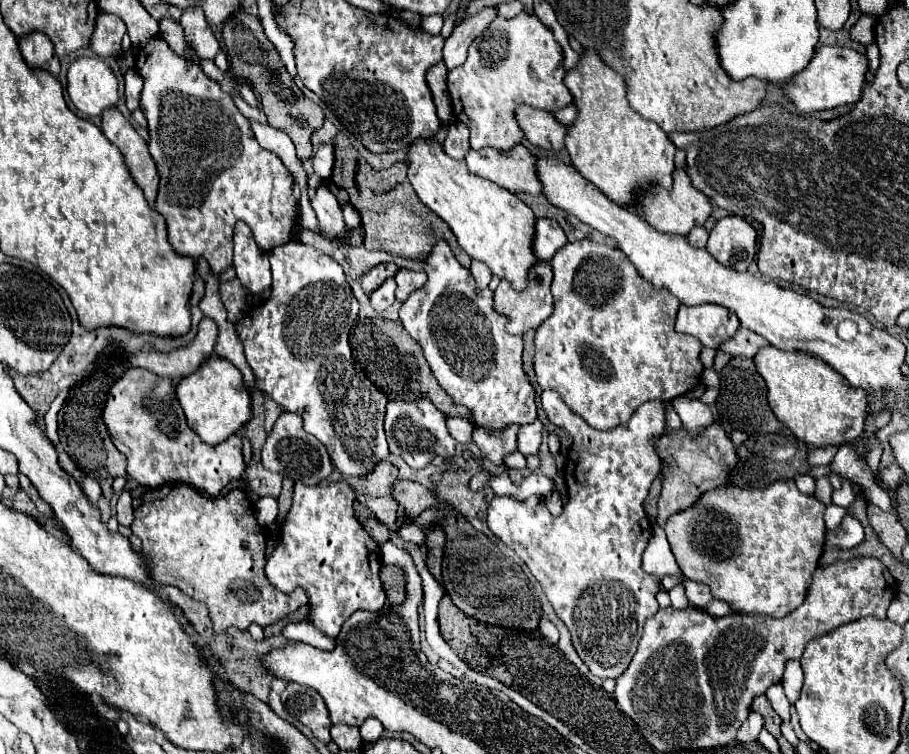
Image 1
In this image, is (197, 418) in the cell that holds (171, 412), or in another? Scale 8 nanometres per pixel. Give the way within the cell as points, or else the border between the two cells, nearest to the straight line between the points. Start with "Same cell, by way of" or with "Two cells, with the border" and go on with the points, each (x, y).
Two cells, with the border (175, 387), (177, 399), (181, 404), (181, 409), (185, 414), (189, 427), (205, 443), (214, 446), (219, 445), (219, 443), (233, 435)

